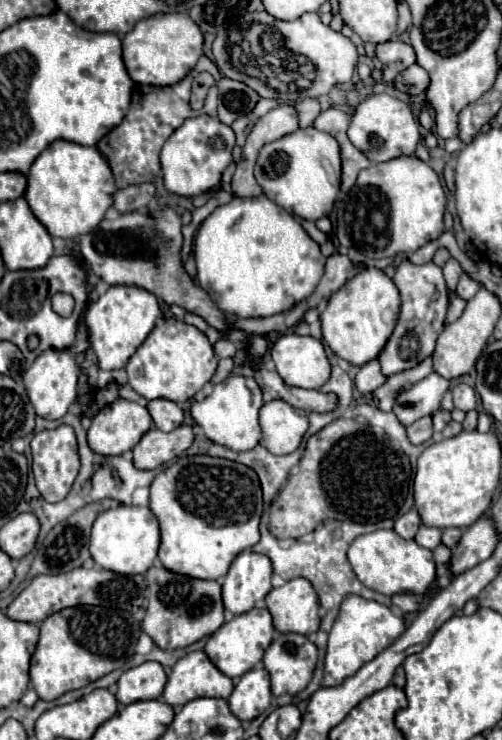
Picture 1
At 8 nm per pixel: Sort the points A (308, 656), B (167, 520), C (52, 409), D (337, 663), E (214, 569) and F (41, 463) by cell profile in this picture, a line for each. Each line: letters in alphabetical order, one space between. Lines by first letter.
A
B E
C
D
F

